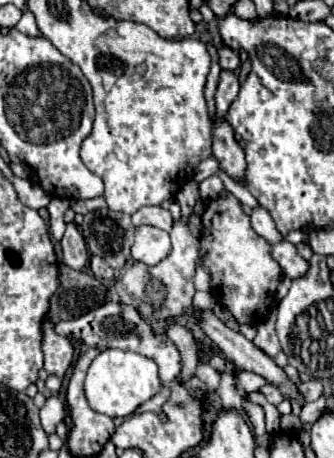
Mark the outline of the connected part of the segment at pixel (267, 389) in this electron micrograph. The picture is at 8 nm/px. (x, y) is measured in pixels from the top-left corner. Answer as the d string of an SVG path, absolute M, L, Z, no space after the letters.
M266 384L264 388L260 388L262 392L264 392L264 396L266 396L266 400L270 402L270 404L274 404L274 406L278 406L284 398L282 398L282 394L280 394L280 390L276 388L276 386L272 386L272 384Z

